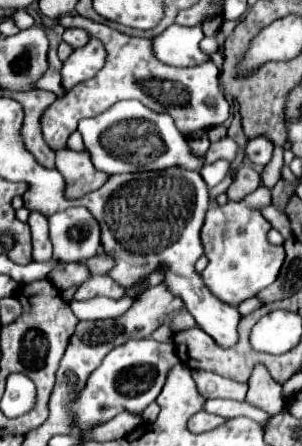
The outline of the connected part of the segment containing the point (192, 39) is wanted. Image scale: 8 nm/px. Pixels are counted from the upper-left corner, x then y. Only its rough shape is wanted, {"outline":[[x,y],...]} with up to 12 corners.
{"outline":[[172,24],[152,40],[154,54],[170,66],[210,60],[200,50],[200,26]]}

